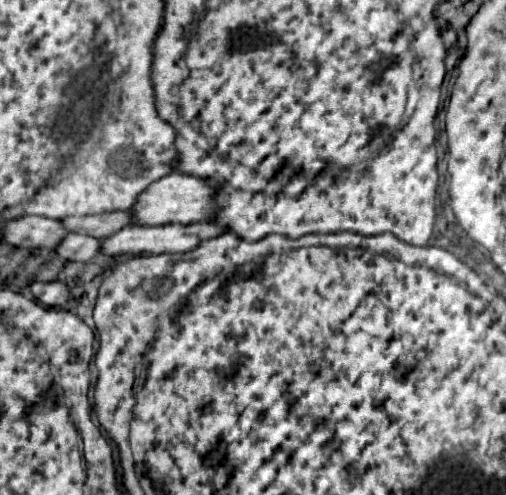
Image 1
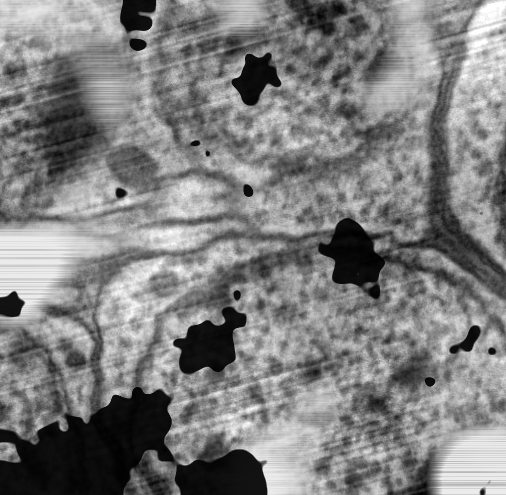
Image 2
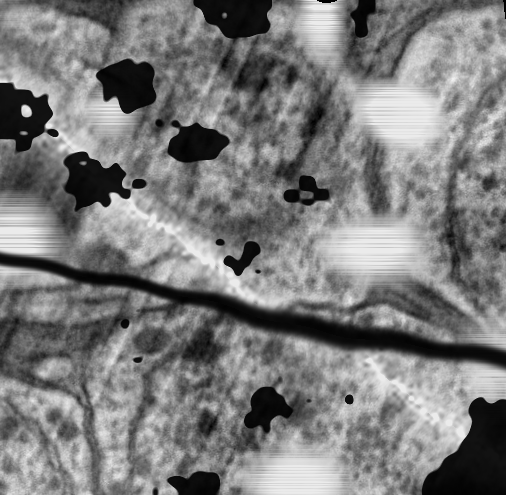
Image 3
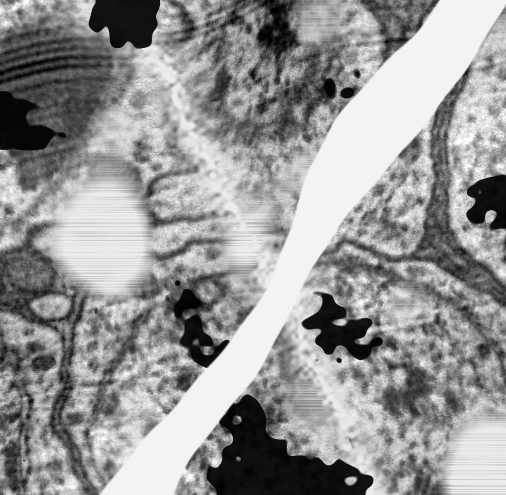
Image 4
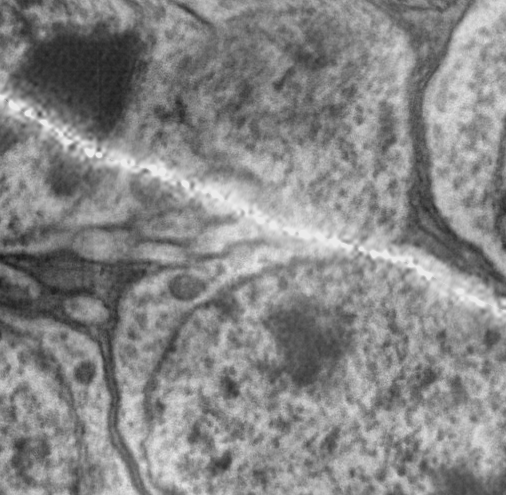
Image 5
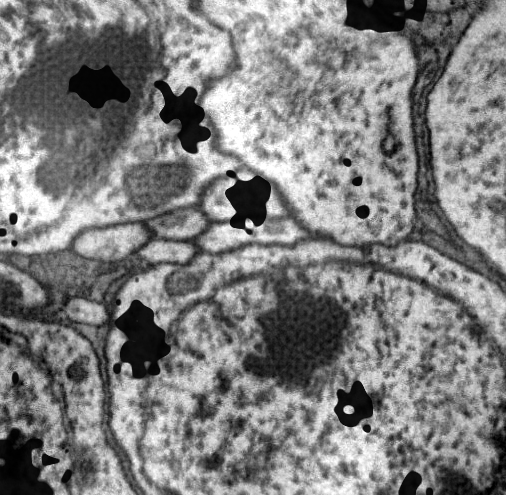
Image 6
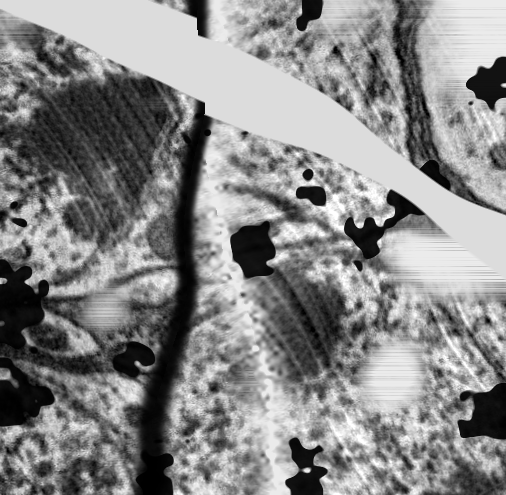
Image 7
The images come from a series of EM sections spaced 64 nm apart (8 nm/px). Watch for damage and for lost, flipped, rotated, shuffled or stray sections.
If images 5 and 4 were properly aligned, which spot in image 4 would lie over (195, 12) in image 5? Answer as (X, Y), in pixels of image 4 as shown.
(185, 7)

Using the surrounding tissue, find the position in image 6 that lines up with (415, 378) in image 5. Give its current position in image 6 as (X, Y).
(407, 374)

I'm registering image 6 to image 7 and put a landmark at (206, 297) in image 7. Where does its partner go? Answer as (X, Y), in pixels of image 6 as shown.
(224, 270)

